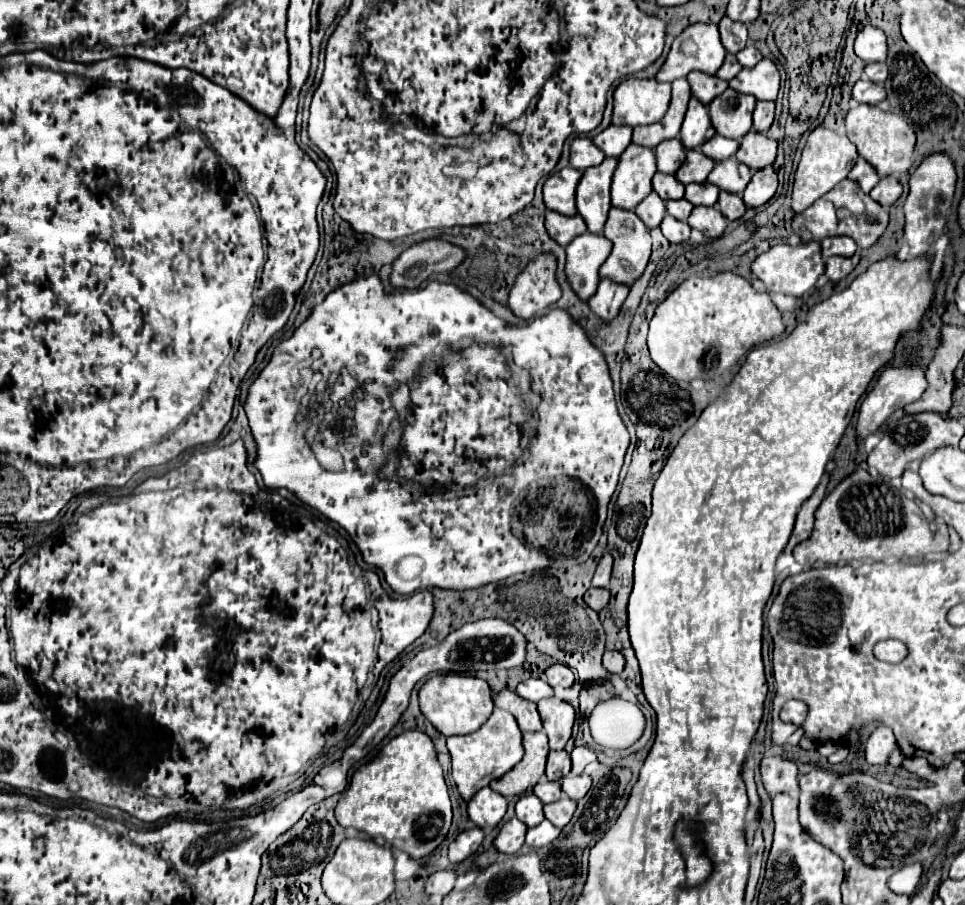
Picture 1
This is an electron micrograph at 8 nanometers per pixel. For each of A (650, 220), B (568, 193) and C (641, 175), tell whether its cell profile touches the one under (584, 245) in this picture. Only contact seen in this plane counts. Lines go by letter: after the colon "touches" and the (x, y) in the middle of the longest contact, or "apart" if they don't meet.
A: apart
B: apart
C: apart

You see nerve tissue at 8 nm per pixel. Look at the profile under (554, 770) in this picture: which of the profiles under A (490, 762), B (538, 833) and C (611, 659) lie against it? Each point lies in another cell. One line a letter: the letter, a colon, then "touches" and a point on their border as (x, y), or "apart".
A: apart
B: apart
C: apart

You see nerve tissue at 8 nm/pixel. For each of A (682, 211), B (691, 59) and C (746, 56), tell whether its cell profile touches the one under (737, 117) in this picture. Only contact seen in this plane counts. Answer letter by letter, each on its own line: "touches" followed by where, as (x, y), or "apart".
A: apart
B: apart
C: apart

